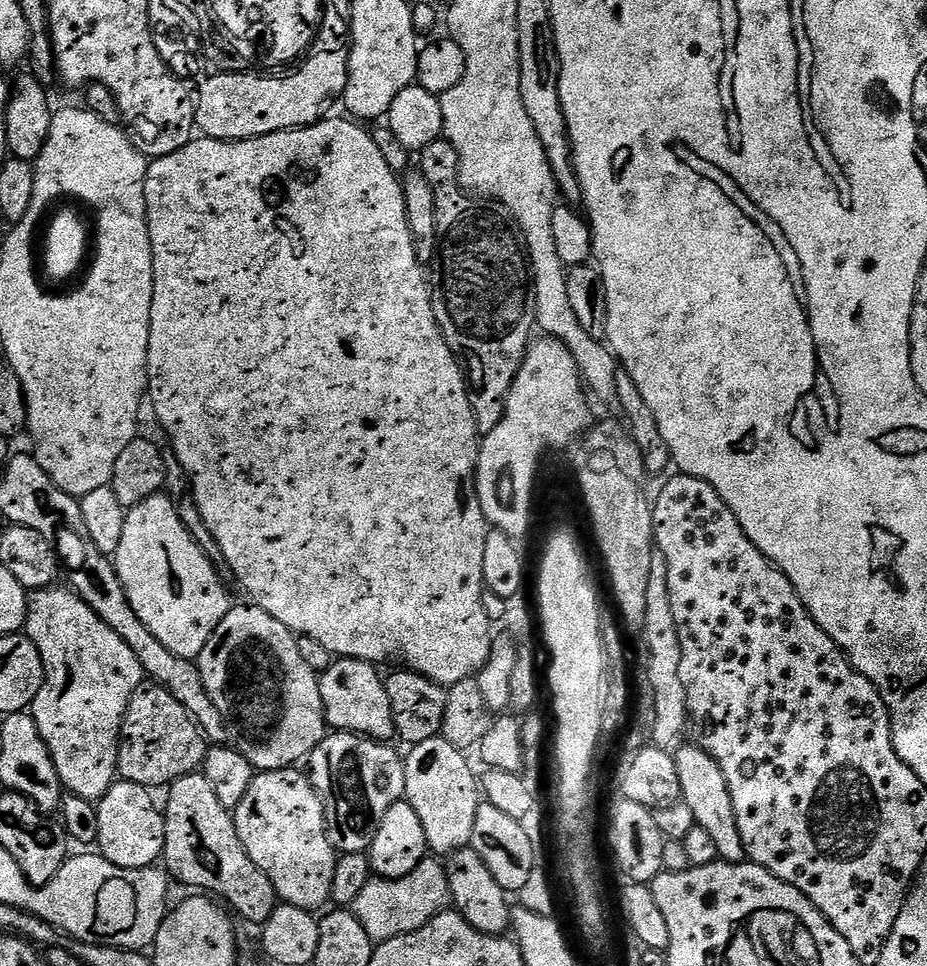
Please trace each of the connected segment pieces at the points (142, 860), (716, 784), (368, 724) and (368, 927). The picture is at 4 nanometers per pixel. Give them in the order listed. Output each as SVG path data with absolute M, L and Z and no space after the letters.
M121 779L112 785L105 796L96 804L98 814L99 855L105 856L114 866L123 868L150 868L164 854L164 813L152 801L153 793L143 784L133 784Z
M699 743L687 744L677 748L674 753L678 766L678 782L680 783L682 803L690 806L696 819L696 826L709 832L714 846L718 846L720 859L728 861L729 864L739 864L745 859L746 853L742 834L738 834L734 802L730 798L726 778L716 759Z
M336 658L328 669L319 673L324 719L333 729L357 732L359 736L369 736L372 740L385 742L396 736L386 680L376 672L379 672L377 665L367 660Z
M425 858L405 877L393 880L373 878L369 880L366 890L358 894L354 911L358 922L362 922L362 930L366 930L366 934L372 941L383 942L418 930L438 913L445 911L450 900L448 874L441 861L439 864L432 859L436 858Z

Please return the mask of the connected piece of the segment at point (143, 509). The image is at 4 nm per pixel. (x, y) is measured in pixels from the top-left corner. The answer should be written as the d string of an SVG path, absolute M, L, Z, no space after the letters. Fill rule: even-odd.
M157 494L138 502L127 509L122 526L122 542L118 542L118 550L114 557L116 577L120 579L120 587L124 589L124 597L130 602L134 614L178 658L195 661L210 642L214 630L226 618L226 614L234 606L234 600L228 597L212 560L200 549L198 541L192 537L190 529L184 525L180 517L177 501L165 494Z

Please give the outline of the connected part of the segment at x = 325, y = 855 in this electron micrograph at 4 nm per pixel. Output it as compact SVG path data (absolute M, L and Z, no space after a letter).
M300 770L262 772L250 782L246 798L234 809L238 838L250 858L270 878L283 903L317 910L329 903L338 853L324 824L324 807L311 779Z

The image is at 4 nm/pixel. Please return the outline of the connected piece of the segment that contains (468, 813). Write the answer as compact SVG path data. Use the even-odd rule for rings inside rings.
M443 735L421 744L413 744L407 751L404 756L404 799L418 814L429 849L433 853L451 854L460 848L469 847L474 834L474 818L482 803L482 793L477 773L472 773L472 768L464 757L467 755L444 739Z

